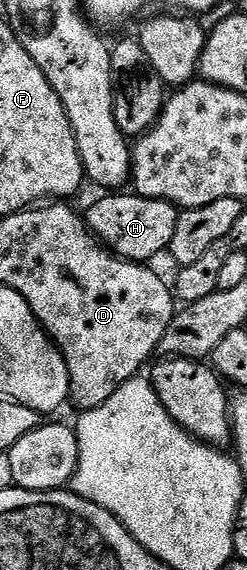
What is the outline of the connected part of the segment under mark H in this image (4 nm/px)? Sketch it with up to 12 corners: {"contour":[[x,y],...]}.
{"contour":[[130,191],[102,198],[84,225],[114,256],[150,263],[179,212]]}

